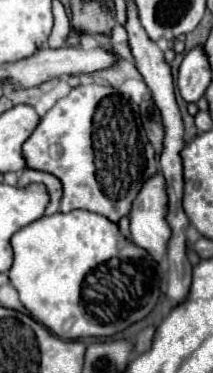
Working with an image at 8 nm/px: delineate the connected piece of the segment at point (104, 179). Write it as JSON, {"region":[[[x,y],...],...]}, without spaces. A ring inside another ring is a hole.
{"region":[[[87,83],[55,103],[23,145],[27,167],[53,173],[63,183],[61,211],[87,209],[111,221],[129,215],[143,181],[157,173],[155,151],[143,133],[139,107],[111,85]]]}

